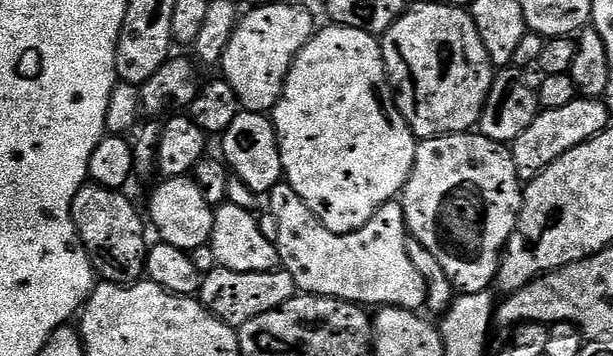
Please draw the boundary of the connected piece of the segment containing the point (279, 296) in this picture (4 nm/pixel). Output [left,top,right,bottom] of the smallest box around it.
[199,266,299,328]

